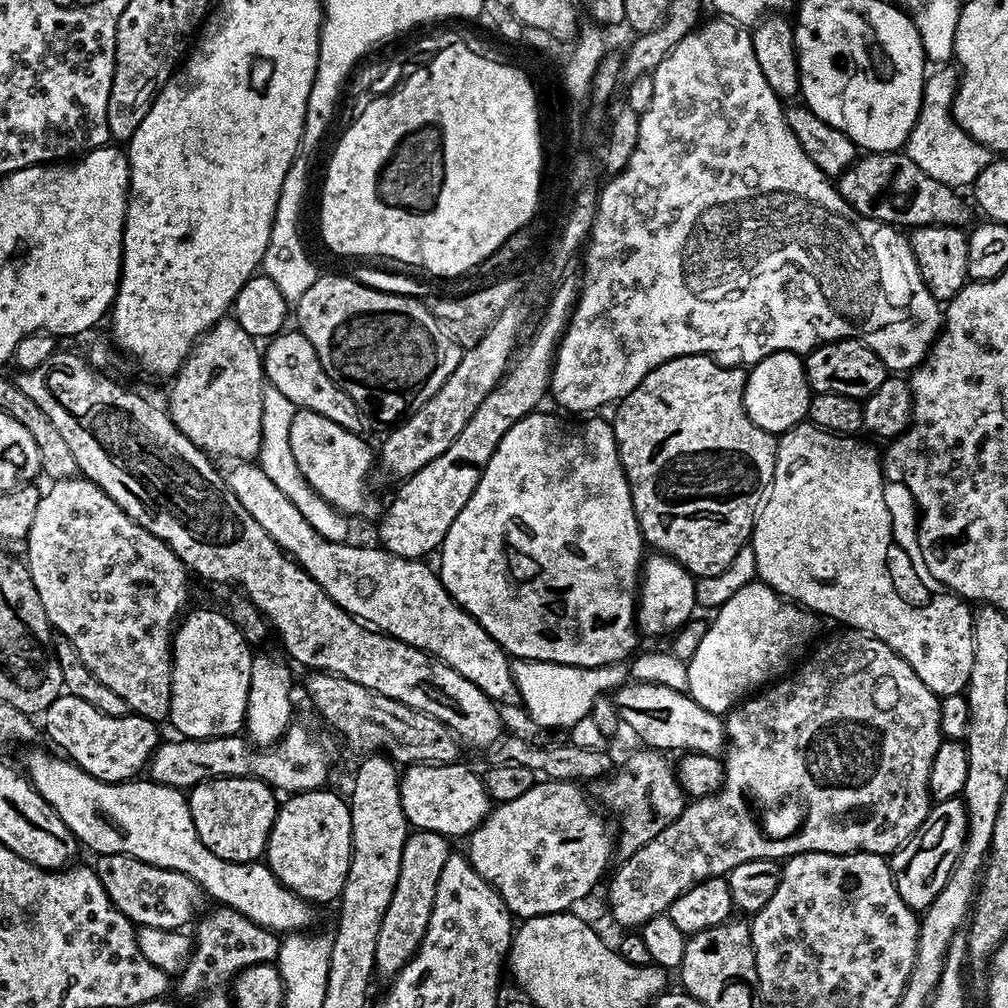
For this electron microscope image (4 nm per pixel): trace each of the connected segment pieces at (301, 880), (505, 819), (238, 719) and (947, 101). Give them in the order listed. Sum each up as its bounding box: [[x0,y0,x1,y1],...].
[[266,791,352,906],[467,779,614,917],[168,608,253,740],[904,64,994,189]]

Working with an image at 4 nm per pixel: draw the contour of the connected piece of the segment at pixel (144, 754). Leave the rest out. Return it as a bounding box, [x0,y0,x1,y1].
[42,694,162,784]

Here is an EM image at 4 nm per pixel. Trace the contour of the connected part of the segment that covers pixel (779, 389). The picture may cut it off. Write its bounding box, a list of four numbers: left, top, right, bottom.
[744,352,810,434]

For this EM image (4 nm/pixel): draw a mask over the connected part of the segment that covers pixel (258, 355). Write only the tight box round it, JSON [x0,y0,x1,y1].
[166,318,266,462]

